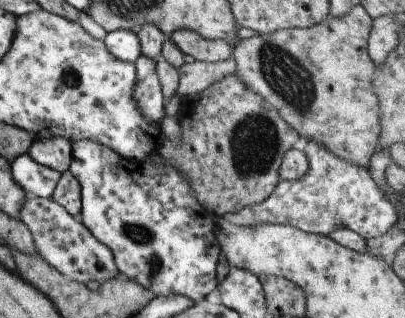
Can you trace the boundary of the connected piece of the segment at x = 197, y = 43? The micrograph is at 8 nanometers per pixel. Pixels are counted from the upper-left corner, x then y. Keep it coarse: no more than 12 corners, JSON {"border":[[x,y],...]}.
{"border":[[188,29],[169,33],[183,53],[200,62],[231,57],[221,39],[202,39]]}

